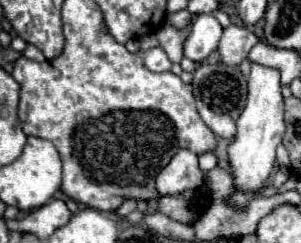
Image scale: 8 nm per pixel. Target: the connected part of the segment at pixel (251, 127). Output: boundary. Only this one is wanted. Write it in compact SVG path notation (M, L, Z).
M253 62L249 74L247 106L237 120L237 134L227 150L229 170L233 178L233 192L225 200L227 206L231 206L237 212L245 210L249 206L249 200L265 186L265 180L269 178L275 166L275 150L281 144L283 132L285 132L285 122L283 122L283 96L281 96L279 72Z

